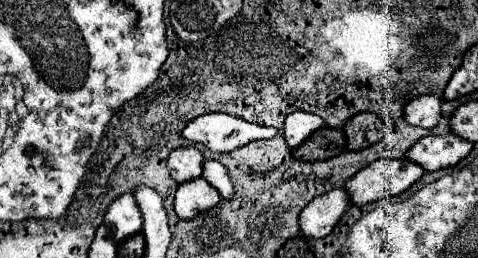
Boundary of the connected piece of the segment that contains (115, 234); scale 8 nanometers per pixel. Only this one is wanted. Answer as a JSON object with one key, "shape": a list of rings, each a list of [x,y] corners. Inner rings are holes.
{"shape":[[[133,194],[117,196],[105,212],[105,226],[111,232],[111,238],[115,242],[121,242],[121,240],[141,232],[141,222],[143,222],[143,218],[141,218],[139,206],[135,204]]]}

